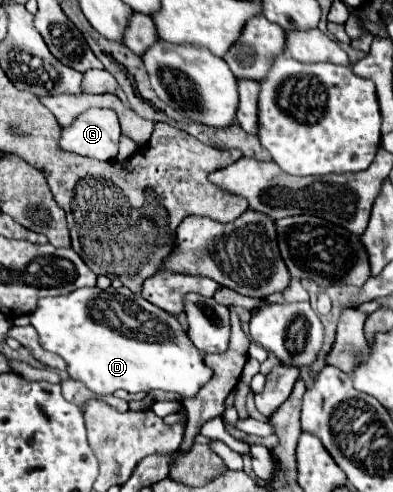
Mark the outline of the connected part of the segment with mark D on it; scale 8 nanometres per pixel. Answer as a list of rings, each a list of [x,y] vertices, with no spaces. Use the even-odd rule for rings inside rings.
[[[84,287],[76,289],[70,295],[44,297],[42,301],[38,301],[38,309],[28,317],[30,325],[38,333],[42,349],[60,355],[68,365],[68,375],[82,381],[96,395],[110,395],[116,389],[124,389],[130,393],[148,393],[150,389],[160,389],[174,391],[182,397],[192,397],[212,377],[210,369],[204,365],[204,355],[192,345],[176,317],[154,307],[142,295],[130,293],[130,289],[126,287],[120,287],[116,291],[114,287],[106,291],[98,287]]]

